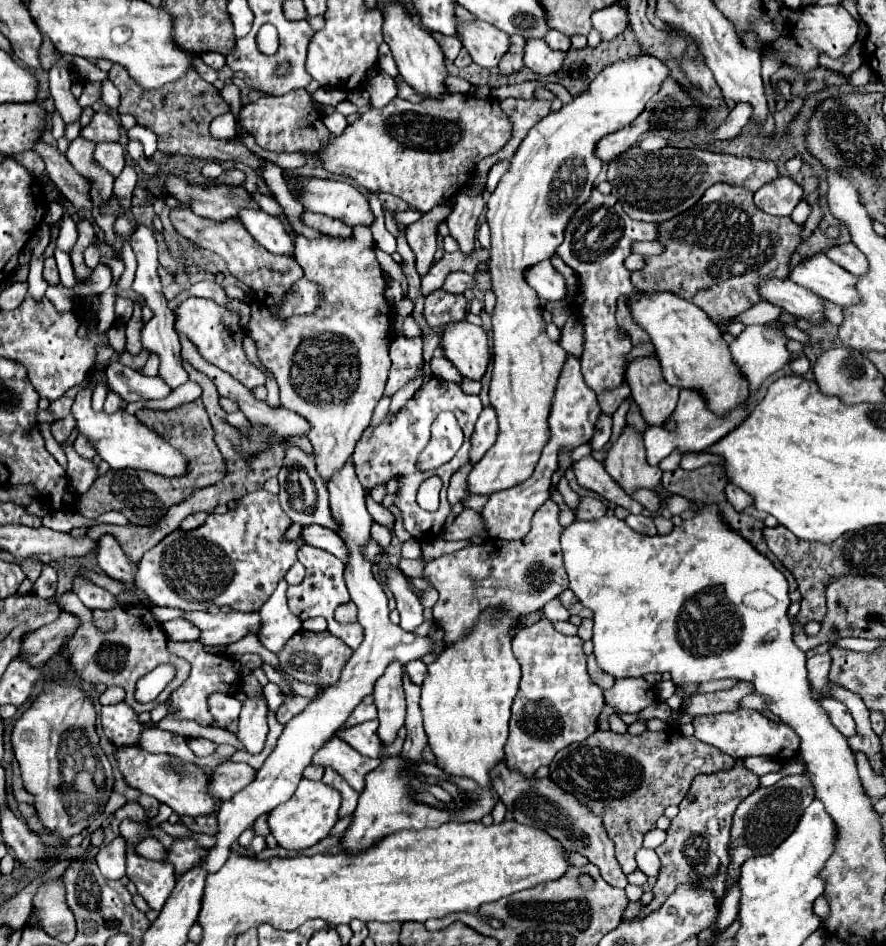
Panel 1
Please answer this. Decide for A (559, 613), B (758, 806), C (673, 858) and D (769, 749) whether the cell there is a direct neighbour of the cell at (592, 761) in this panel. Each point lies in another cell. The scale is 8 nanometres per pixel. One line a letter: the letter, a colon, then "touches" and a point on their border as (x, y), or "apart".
A: apart
B: apart
C: touches (705, 773)
D: touches (714, 747)

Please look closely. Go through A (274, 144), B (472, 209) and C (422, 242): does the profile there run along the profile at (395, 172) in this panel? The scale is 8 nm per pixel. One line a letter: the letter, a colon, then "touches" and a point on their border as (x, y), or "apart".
A: touches (318, 150)
B: touches (457, 193)
C: touches (437, 205)

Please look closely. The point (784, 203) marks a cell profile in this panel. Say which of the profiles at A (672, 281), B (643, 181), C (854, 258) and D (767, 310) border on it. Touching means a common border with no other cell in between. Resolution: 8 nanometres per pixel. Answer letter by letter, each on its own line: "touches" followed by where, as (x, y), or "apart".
A: touches (765, 211)
B: touches (767, 183)
C: apart
D: apart

